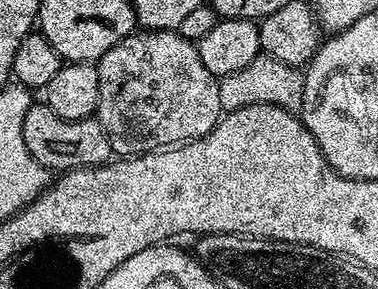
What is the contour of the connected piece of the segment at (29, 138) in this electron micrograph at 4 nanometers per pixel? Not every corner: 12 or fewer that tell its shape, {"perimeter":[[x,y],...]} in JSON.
{"perimeter":[[33,102],[22,137],[52,173],[114,155],[96,118],[66,121]]}

